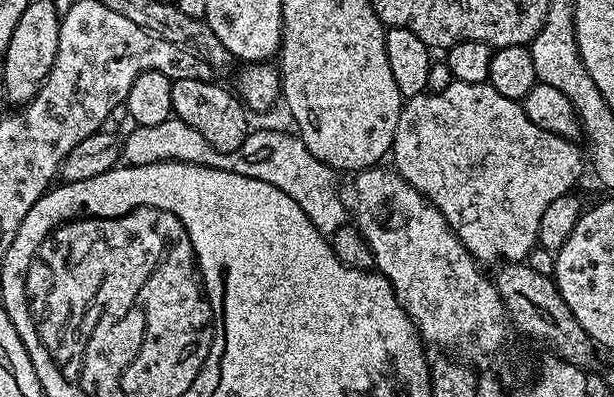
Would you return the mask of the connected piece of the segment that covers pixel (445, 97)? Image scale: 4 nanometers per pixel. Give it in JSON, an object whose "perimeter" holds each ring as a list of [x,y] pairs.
{"perimeter":[[[454,80],[443,91],[424,91],[404,100],[389,157],[395,160],[395,172],[441,211],[451,230],[459,236],[459,242],[477,262],[526,262],[539,240],[545,207],[553,199],[572,192],[583,173],[583,165],[585,169],[584,150],[575,144],[574,140],[537,127],[525,115],[520,102],[505,99],[489,83]]]}

